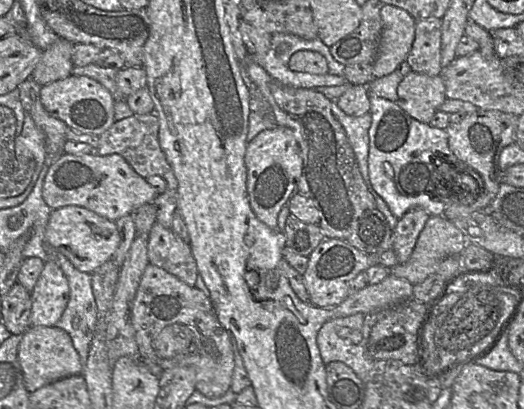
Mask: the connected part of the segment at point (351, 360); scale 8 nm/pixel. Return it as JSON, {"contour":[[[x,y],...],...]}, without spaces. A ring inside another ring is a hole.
{"contour":[[[357,313],[325,322],[317,334],[317,346],[325,365],[342,362],[366,384],[375,360],[367,350],[371,327],[364,323],[364,316],[365,314]],[[340,327],[359,331],[361,341],[352,344],[347,338],[340,337],[337,334],[337,329]]]}

